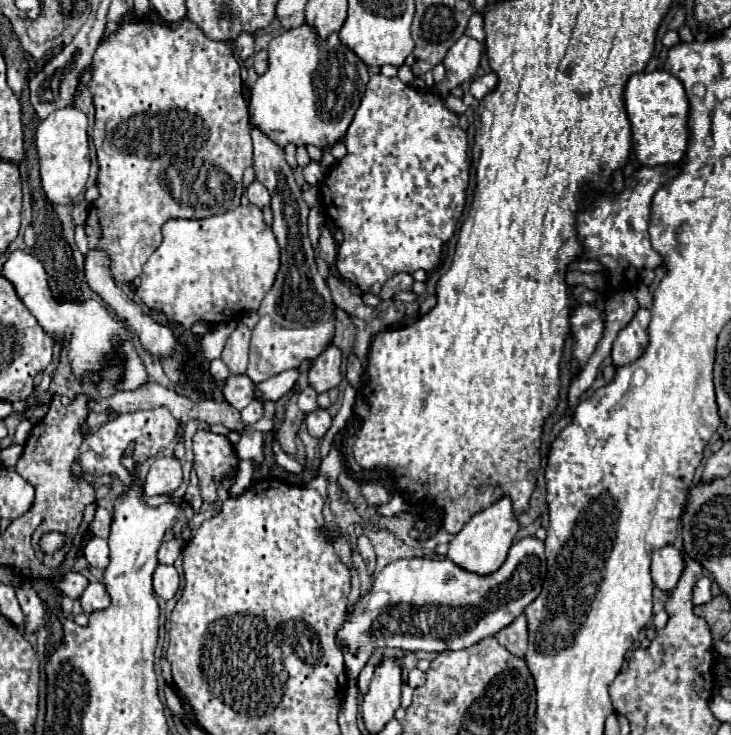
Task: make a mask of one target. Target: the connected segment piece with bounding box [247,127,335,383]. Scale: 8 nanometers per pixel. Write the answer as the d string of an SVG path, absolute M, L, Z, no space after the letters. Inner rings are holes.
M253 127L253 171L255 179L271 193L273 233L281 247L281 269L265 299L261 301L261 319L253 329L247 375L253 383L261 383L281 371L295 369L303 359L315 359L335 335L335 305L327 281L319 275L313 247L307 235L309 207L301 199L301 189L295 183L293 169L285 161L285 153L277 143Z

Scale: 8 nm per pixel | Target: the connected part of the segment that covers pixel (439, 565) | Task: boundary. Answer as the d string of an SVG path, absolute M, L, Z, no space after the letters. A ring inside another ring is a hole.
M537 537L515 541L505 563L489 575L471 573L451 559L411 557L389 563L337 633L347 675L357 679L375 649L397 647L405 651L441 653L447 649L467 649L499 633L539 595L545 573L545 543Z

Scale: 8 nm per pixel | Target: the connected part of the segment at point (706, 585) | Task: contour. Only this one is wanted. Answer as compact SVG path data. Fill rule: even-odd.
M703 575L693 587L693 603L703 605L707 601L711 601L711 579Z

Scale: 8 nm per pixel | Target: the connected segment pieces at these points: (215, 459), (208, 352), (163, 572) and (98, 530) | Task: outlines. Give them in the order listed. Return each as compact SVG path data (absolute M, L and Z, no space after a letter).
M197 431L193 437L193 453L195 453L195 469L201 481L203 501L213 503L217 495L215 483L221 477L237 473L237 455L229 439L225 435L217 435L213 431Z
M217 327L217 329L203 335L203 353L207 359L219 359L221 357L223 345L225 345L225 341L233 329L235 327Z
M159 565L153 573L153 589L161 599L173 599L179 589L179 575L173 565Z
M97 507L95 512L95 521L91 523L91 533L93 536L107 539L110 533L112 517L103 507Z

